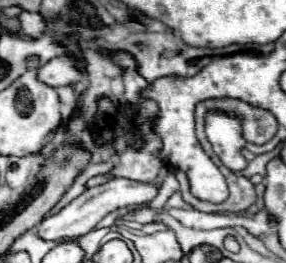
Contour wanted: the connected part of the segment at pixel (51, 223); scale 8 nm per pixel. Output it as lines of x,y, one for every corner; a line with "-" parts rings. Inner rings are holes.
117,177
115,181
107,181
103,185
91,187
87,191
83,191
77,199
73,199
67,207
63,207
59,213
49,215
43,219
43,223
39,225
37,233
43,239
53,239
53,241
65,241
65,239
77,239
87,235
107,213
117,211
121,207
129,207
129,205
145,205
155,197
157,189
149,183
139,183
139,181
127,181
123,177

